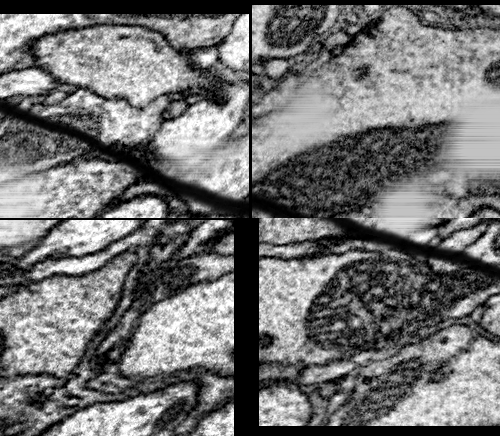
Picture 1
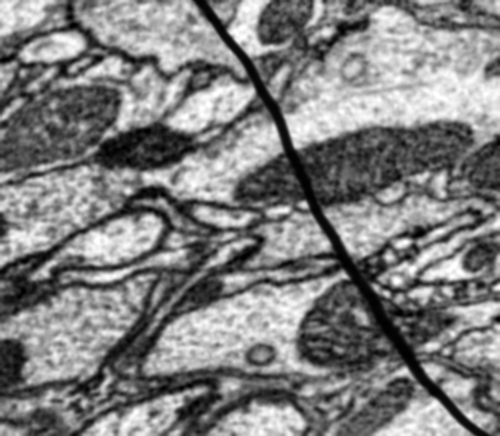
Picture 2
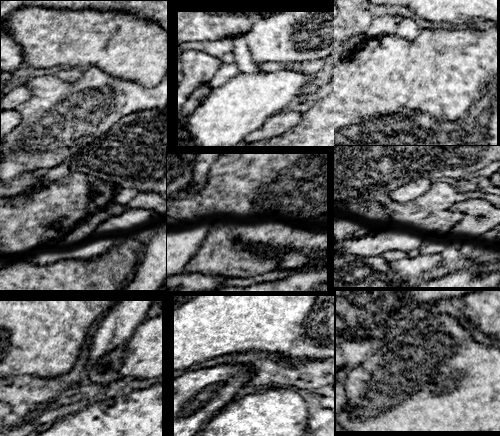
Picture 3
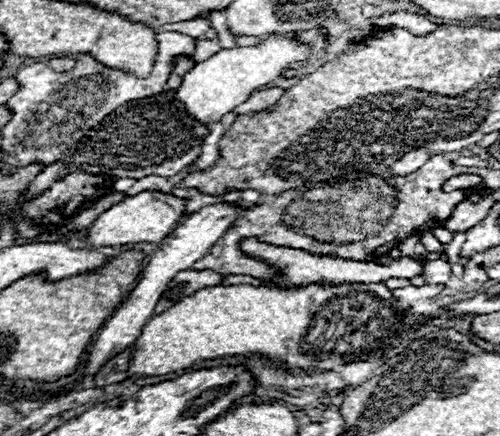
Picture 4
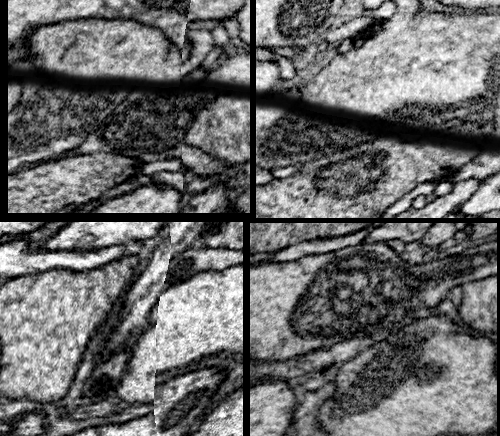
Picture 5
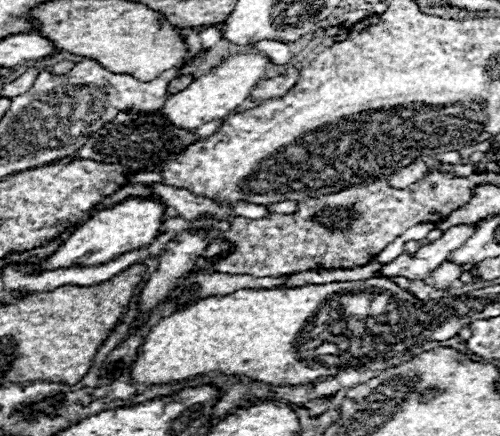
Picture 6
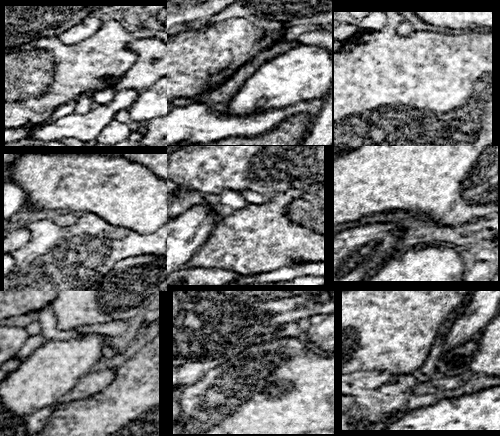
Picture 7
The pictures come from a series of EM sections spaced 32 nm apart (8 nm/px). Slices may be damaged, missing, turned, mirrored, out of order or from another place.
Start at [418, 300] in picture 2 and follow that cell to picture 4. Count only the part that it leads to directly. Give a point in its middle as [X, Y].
[437, 272]

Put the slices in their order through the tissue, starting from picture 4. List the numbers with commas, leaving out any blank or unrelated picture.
4, 3, 7, 5, 6, 1, 2

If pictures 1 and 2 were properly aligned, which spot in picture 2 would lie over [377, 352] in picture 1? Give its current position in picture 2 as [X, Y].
[374, 365]

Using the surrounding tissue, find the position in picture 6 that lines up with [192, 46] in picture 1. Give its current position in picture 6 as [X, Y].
[196, 25]

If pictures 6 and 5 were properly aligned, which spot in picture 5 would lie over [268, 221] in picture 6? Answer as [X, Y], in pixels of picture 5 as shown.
[278, 188]

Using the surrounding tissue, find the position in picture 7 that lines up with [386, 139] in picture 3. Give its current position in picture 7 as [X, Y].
[377, 128]

